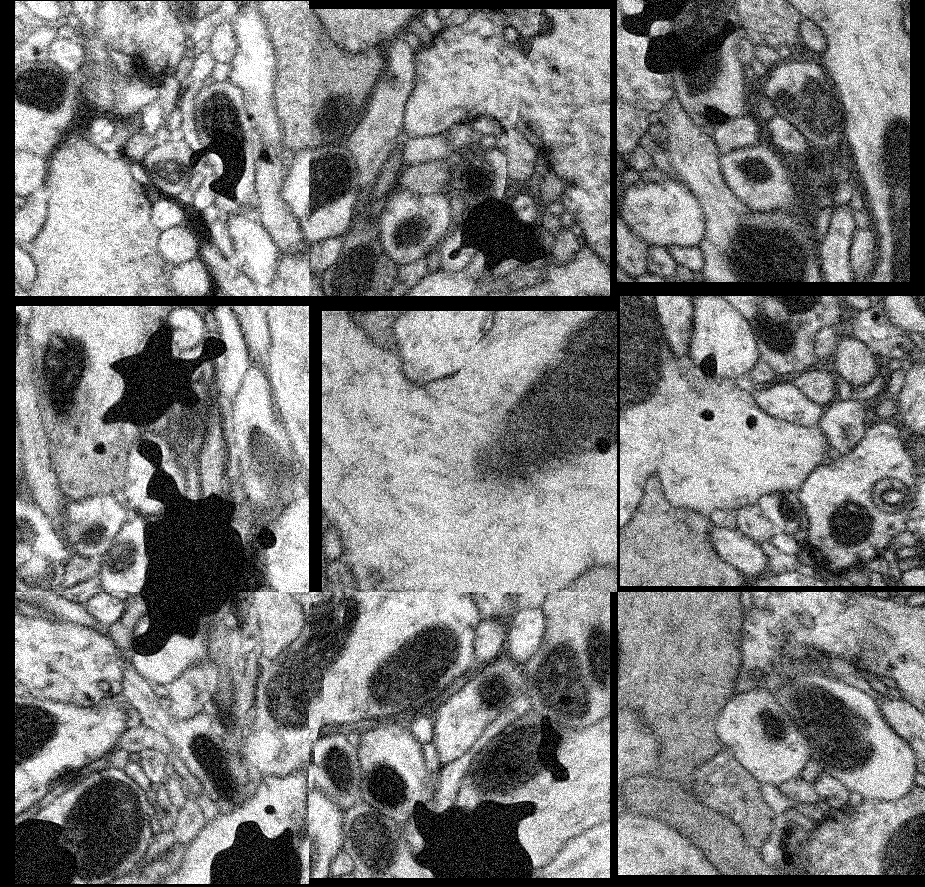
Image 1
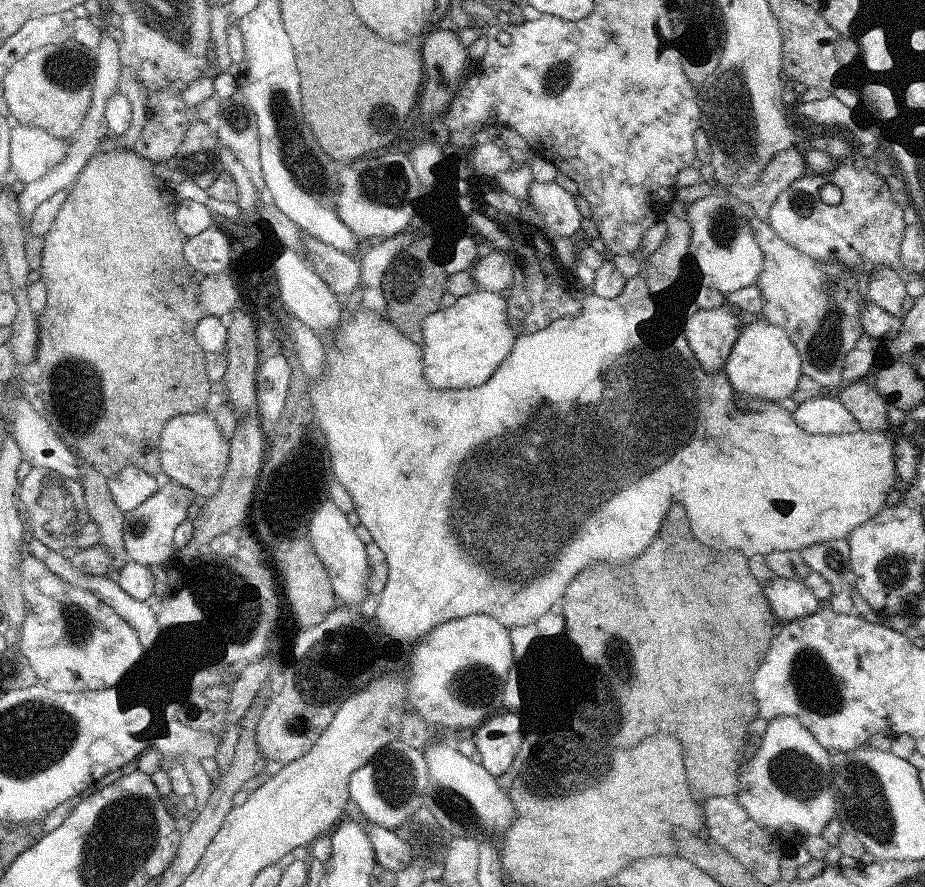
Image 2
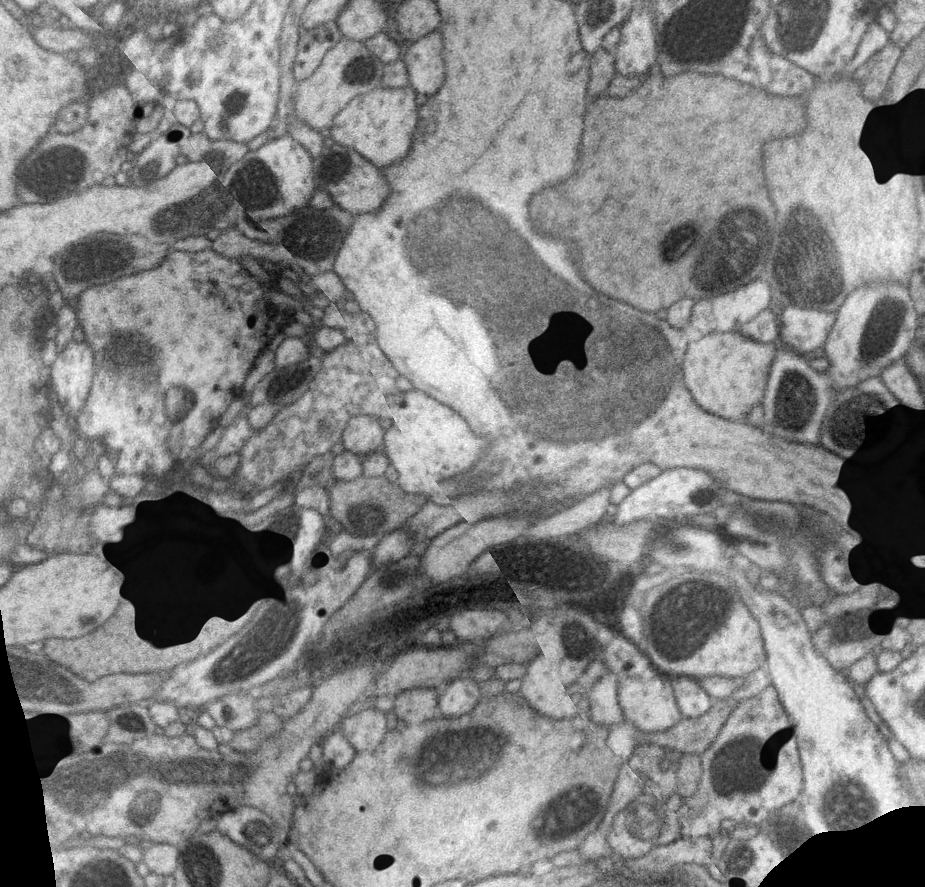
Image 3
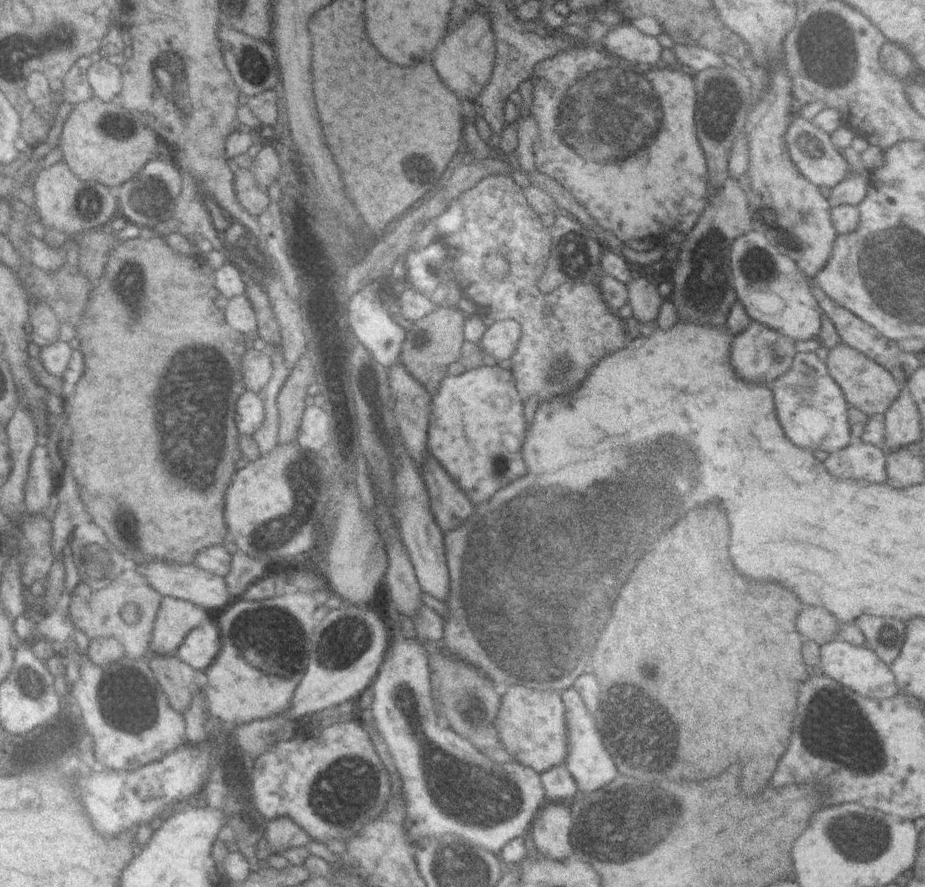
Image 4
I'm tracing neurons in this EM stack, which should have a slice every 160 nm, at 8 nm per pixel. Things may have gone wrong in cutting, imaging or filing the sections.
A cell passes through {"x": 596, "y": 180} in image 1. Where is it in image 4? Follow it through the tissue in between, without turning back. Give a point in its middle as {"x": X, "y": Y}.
{"x": 624, "y": 142}

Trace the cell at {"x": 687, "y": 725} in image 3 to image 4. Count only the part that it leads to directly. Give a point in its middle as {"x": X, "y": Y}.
{"x": 177, "y": 679}

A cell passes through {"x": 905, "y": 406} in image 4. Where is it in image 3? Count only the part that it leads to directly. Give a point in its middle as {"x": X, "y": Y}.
{"x": 361, "y": 18}

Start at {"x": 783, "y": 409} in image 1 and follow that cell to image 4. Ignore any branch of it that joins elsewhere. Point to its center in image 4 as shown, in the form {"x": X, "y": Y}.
{"x": 860, "y": 461}

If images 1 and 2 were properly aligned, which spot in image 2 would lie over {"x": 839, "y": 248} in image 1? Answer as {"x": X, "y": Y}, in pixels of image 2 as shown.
{"x": 885, "y": 262}

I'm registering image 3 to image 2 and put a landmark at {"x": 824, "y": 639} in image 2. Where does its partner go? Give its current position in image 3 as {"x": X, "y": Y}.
{"x": 664, "y": 16}

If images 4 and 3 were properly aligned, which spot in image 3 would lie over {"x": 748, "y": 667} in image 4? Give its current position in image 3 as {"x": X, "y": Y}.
{"x": 652, "y": 146}

